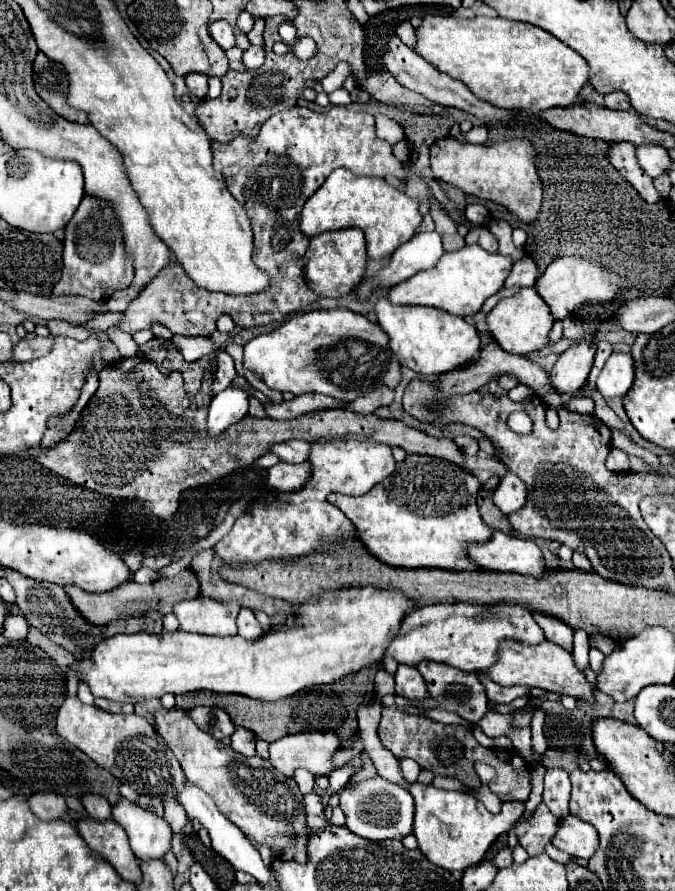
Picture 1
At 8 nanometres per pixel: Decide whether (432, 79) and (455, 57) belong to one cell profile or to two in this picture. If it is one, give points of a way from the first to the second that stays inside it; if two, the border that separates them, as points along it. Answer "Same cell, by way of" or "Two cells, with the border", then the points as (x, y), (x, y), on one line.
Two cells, with the border (419, 54), (426, 62), (434, 66), (436, 70), (439, 70), (442, 74), (447, 74), (450, 78), (458, 80), (458, 82), (466, 86)

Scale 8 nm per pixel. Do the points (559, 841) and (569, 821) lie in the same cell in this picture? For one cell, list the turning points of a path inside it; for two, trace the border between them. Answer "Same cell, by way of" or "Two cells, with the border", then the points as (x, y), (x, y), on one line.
Same cell, by way of (566, 847), (577, 827)

